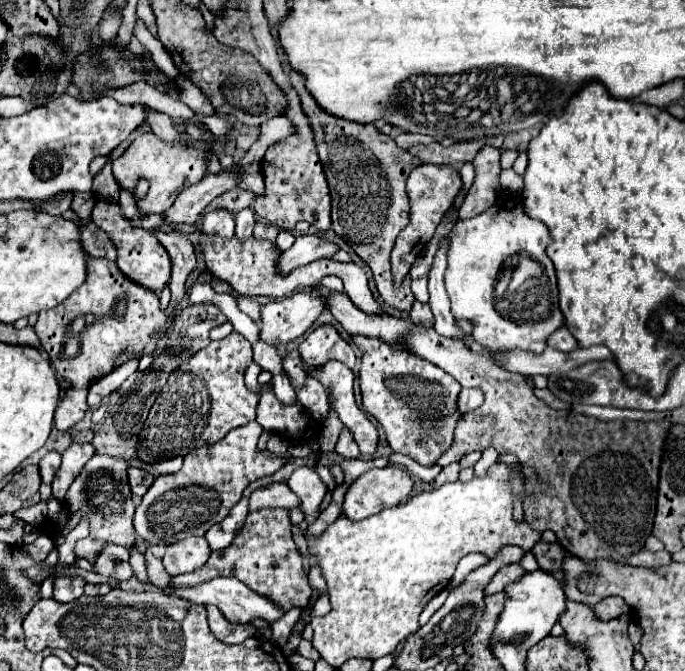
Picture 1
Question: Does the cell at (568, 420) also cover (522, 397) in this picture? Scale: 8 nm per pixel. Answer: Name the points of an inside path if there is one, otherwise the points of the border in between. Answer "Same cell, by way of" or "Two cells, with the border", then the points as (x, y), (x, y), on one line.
Same cell, by way of (535, 411)

